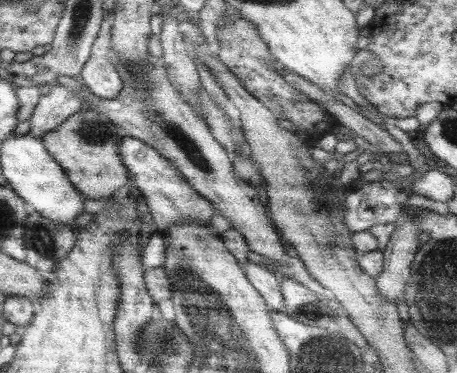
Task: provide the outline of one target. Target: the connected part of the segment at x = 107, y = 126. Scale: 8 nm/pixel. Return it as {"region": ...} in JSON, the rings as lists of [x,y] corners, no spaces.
{"region":[[[95,110],[74,113],[57,130],[43,136],[47,153],[63,168],[69,181],[87,200],[110,199],[113,191],[126,185],[129,172],[118,152],[118,142],[125,137],[121,127]]]}

